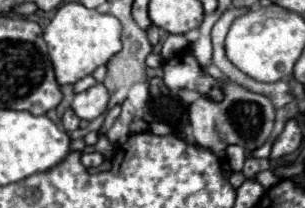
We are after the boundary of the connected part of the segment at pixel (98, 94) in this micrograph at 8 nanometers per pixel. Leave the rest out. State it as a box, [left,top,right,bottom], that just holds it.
[71,84,109,122]

